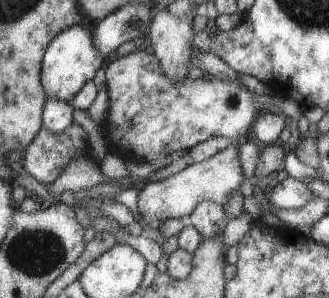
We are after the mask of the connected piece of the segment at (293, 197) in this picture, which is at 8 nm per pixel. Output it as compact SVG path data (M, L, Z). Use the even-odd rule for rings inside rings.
M287 176L272 188L268 201L274 209L298 209L307 205L311 198L305 181Z

